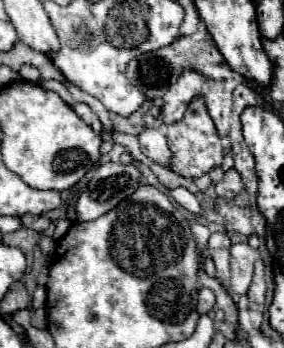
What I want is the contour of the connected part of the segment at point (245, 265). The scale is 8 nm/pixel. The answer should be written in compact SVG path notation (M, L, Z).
M247 242L231 246L231 292L247 294L247 288L253 278L253 264L257 260L257 250Z

